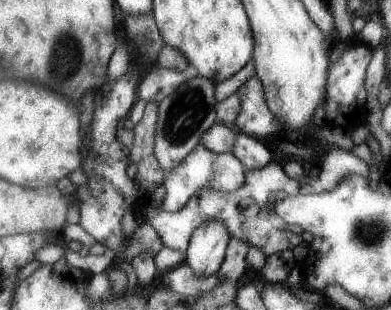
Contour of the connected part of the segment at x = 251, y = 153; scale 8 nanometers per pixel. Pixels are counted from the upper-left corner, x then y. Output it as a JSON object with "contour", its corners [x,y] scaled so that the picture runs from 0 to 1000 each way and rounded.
{"contour":[[[606,423],[601,458],[588,484],[634,545],[660,545],[693,519],[696,481],[683,477],[668,452]]]}

